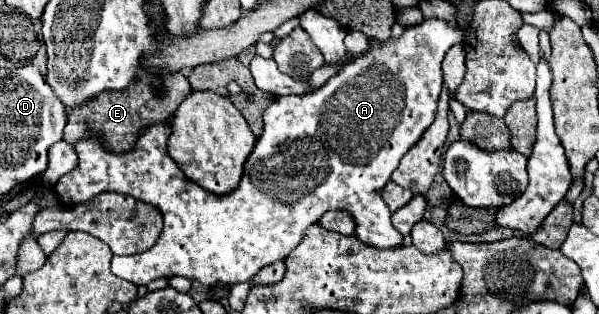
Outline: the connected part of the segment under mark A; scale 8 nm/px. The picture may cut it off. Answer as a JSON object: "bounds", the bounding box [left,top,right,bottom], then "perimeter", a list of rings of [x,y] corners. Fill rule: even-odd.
{"bounds":[52,19,464,285],"perimeter":[[[426,19],[420,25],[406,27],[400,37],[372,41],[372,53],[364,53],[364,57],[356,57],[356,61],[350,57],[346,65],[340,65],[340,73],[332,75],[320,89],[314,89],[304,97],[278,97],[264,111],[264,133],[256,139],[256,145],[244,163],[238,187],[226,195],[202,189],[172,163],[172,157],[166,151],[172,133],[168,121],[140,129],[138,139],[128,153],[110,153],[98,133],[88,129],[88,137],[74,143],[78,165],[68,175],[60,177],[52,191],[66,207],[92,201],[92,197],[98,197],[104,191],[114,191],[160,209],[164,229],[156,245],[140,255],[112,257],[112,273],[134,285],[148,285],[152,279],[172,275],[182,275],[190,281],[200,281],[202,285],[250,281],[262,267],[284,261],[298,247],[302,233],[326,211],[334,209],[344,209],[354,215],[356,237],[360,237],[360,241],[380,249],[398,247],[402,245],[402,235],[394,229],[392,213],[376,189],[382,189],[390,181],[400,159],[432,125],[442,91],[442,59],[446,51],[458,43],[464,43],[462,27],[454,27],[440,19]]]}

